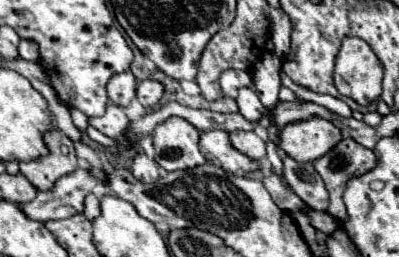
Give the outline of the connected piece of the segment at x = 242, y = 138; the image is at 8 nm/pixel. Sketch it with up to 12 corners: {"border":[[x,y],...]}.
{"border":[[232,131],[230,143],[250,159],[266,157],[254,131]]}

